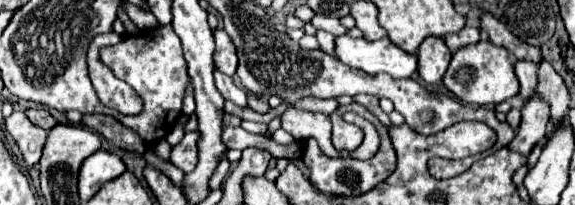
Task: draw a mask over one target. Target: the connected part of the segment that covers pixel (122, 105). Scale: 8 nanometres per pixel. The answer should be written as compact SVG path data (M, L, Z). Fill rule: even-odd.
M113 32L113 34L99 34L97 38L93 38L93 42L89 44L89 52L87 52L87 62L89 62L89 78L93 82L93 88L99 96L99 100L109 106L115 108L123 114L137 114L141 112L141 98L137 96L137 92L125 84L123 80L119 80L109 66L103 64L99 50L111 44L117 44L121 38Z

